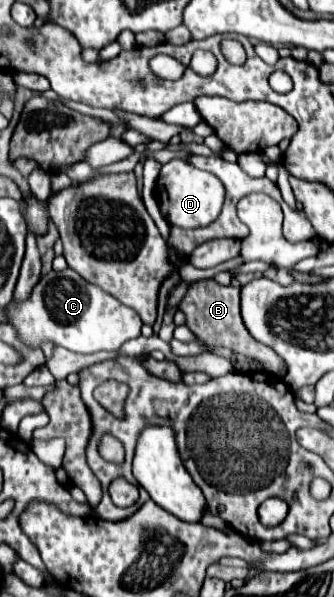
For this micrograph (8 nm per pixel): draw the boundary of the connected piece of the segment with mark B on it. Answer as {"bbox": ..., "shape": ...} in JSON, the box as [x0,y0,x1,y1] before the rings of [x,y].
{"bbox":[179,279,283,373],"shape":[[[205,279],[205,281],[197,281],[187,295],[183,297],[181,305],[179,305],[185,315],[187,315],[187,327],[209,347],[227,347],[233,349],[237,353],[243,353],[247,357],[253,357],[257,361],[263,363],[265,371],[273,373],[279,371],[283,367],[283,359],[271,349],[265,347],[263,343],[257,343],[249,331],[245,329],[241,315],[239,315],[239,287],[223,287],[219,285],[215,279]]]}

